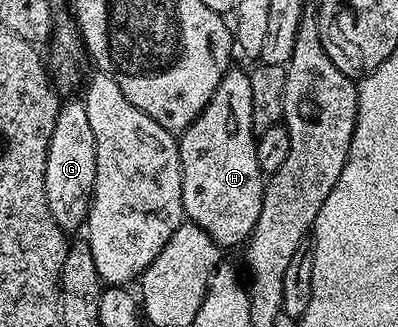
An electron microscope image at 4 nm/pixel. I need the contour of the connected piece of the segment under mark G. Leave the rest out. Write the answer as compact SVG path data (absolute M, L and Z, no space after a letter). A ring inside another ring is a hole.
M81 100L64 102L57 108L54 131L47 149L46 199L51 216L65 233L72 233L87 222L88 207L92 202L96 180L97 157L94 131Z

